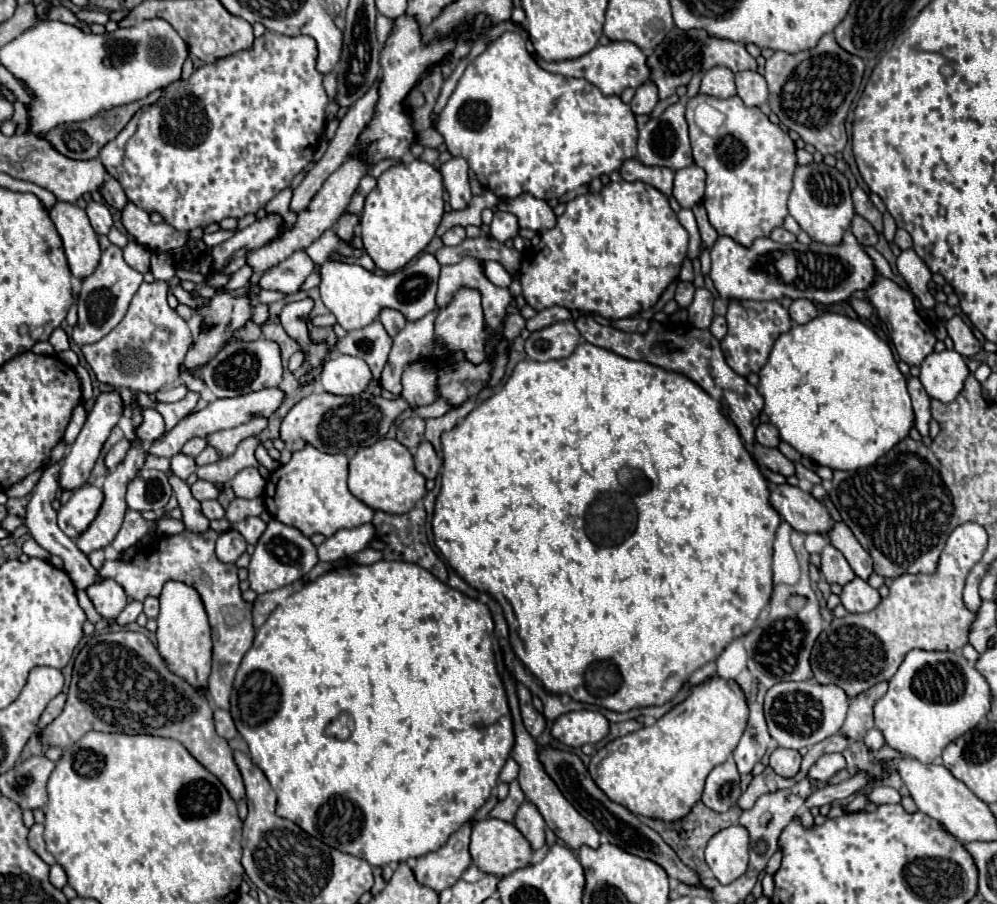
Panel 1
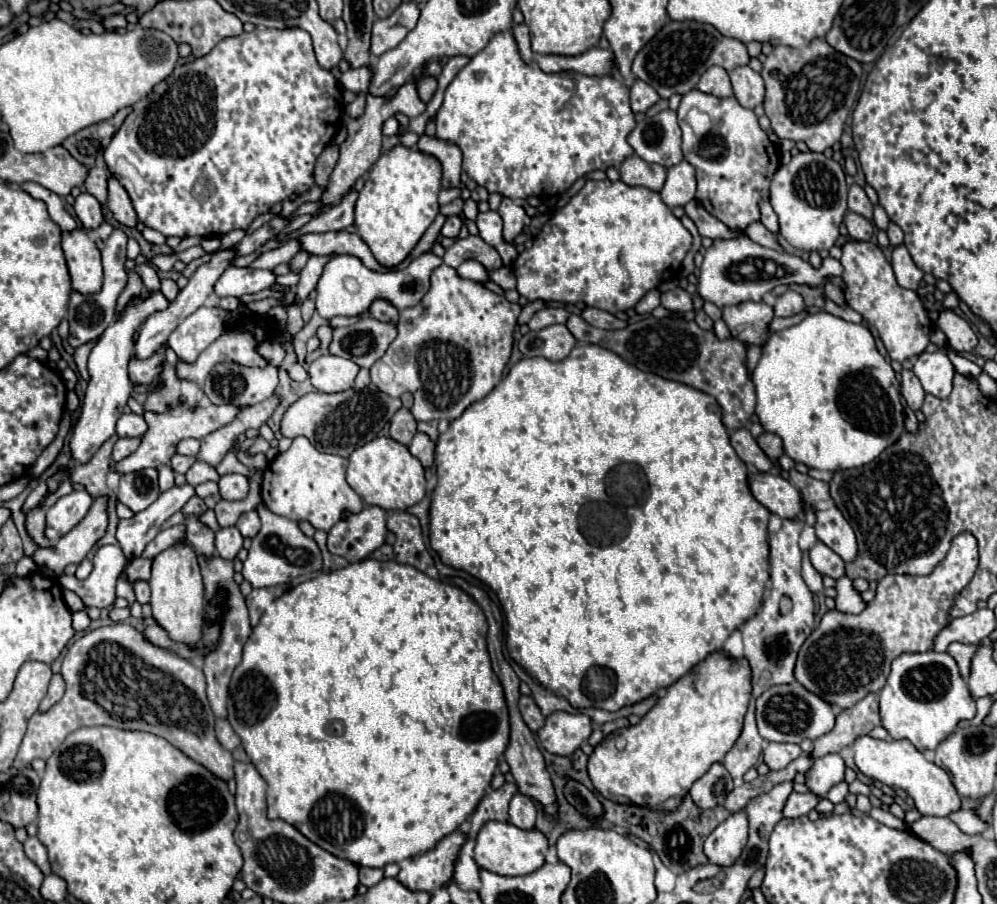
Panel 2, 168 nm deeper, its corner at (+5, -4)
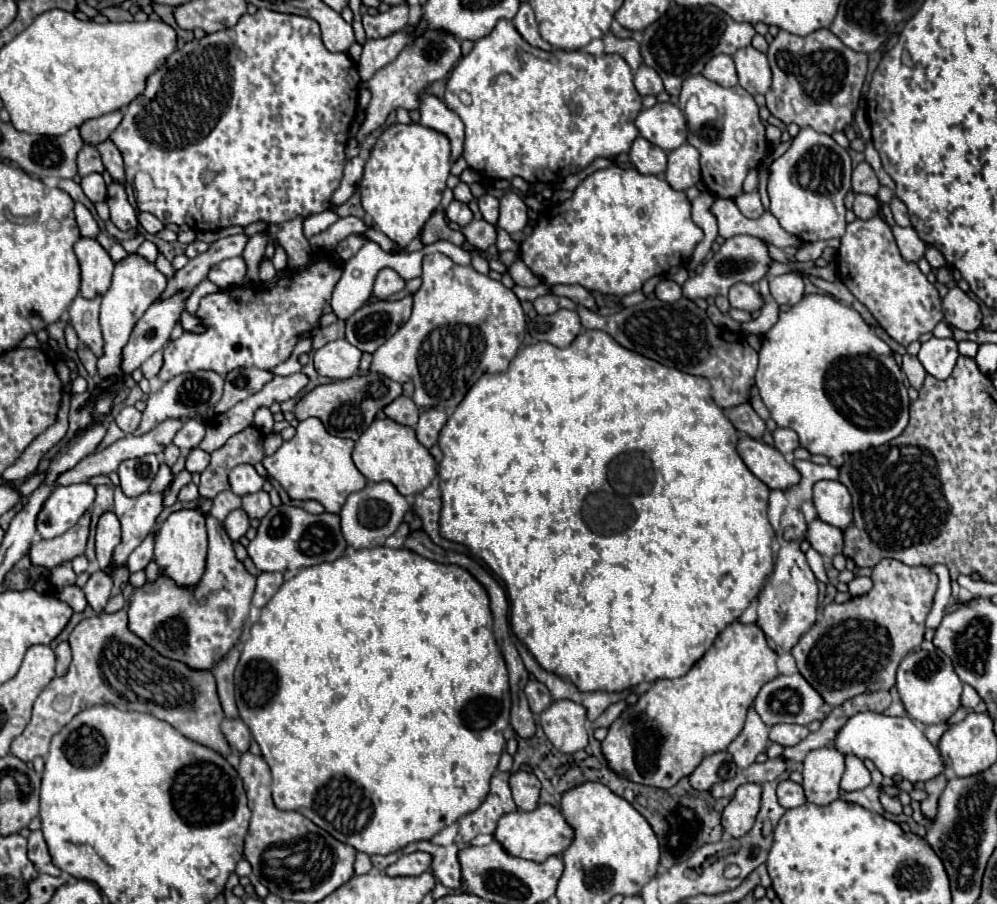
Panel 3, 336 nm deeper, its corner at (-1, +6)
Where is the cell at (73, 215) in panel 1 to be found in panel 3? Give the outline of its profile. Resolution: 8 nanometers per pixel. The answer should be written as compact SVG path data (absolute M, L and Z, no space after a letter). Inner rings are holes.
M81 237L75 243L75 255L81 265L81 295L87 299L103 295L111 285L111 273L115 269L109 253L97 239Z

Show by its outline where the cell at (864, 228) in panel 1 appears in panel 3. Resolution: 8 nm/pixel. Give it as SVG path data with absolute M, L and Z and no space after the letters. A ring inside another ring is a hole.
M855 195L855 201L853 201L853 213L857 215L857 219L871 219L877 215L877 209L879 209L879 201L875 197L867 197L867 195Z

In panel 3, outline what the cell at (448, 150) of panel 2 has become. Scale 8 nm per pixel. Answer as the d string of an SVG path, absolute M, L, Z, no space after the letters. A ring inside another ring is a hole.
M433 95L421 97L421 125L443 133L451 141L451 159L457 161L463 155L463 141L465 141L465 127L463 121L451 113L445 103Z

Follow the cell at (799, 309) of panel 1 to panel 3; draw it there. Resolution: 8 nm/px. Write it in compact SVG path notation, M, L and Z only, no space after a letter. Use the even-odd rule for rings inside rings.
M781 275L769 281L771 295L779 305L797 305L803 299L803 279L799 275Z

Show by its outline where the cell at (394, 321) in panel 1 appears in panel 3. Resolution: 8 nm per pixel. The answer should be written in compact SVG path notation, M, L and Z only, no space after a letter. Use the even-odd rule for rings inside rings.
M383 269L383 271L379 271L379 275L375 279L373 295L379 299L387 299L389 295L399 293L403 287L405 287L405 281L393 269Z

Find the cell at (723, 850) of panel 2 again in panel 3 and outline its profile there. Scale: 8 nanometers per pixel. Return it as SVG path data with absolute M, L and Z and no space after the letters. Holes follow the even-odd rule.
M755 783L741 785L731 799L731 803L723 811L723 831L729 833L733 839L747 835L755 823L757 811L761 803L761 787Z

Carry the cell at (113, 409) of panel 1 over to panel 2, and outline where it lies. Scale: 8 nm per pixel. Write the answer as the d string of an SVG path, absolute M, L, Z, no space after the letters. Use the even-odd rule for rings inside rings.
M149 291L147 297L133 297L121 315L101 333L91 355L89 355L89 387L85 391L85 399L81 405L81 415L73 427L71 437L71 453L75 461L87 463L93 453L115 433L115 423L123 413L127 399L131 395L131 381L127 375L127 365L133 355L133 335L141 327L141 323L155 311L161 311L169 305L161 291Z

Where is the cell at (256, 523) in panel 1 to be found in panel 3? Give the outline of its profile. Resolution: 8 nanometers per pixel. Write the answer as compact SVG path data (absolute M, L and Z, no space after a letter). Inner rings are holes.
M265 491L243 497L243 511L249 515L249 519L263 519L269 513L269 509L271 509L271 501Z

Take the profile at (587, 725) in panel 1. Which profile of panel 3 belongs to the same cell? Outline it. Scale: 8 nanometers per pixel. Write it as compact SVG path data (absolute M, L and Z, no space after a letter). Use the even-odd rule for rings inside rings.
M553 701L541 715L541 727L547 739L561 753L575 753L587 745L587 709L575 701Z

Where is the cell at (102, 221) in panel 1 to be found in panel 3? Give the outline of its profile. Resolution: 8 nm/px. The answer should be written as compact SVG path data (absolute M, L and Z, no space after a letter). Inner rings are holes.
M91 173L87 177L83 177L81 181L81 189L83 193L89 197L91 203L99 203L99 201L105 201L107 197L107 189L105 189L105 181L99 173Z

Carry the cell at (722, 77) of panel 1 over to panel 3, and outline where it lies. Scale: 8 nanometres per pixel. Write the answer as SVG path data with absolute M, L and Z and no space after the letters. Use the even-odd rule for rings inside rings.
M715 55L703 69L703 75L723 87L737 85L737 71L735 63L729 55Z

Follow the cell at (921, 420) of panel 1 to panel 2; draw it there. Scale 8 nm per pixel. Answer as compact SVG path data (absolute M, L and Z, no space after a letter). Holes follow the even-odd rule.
M903 369L901 371L901 393L907 401L907 405L917 411L921 405L923 405L923 397L925 397L925 391L921 387L921 381L913 375L913 371L907 371Z

